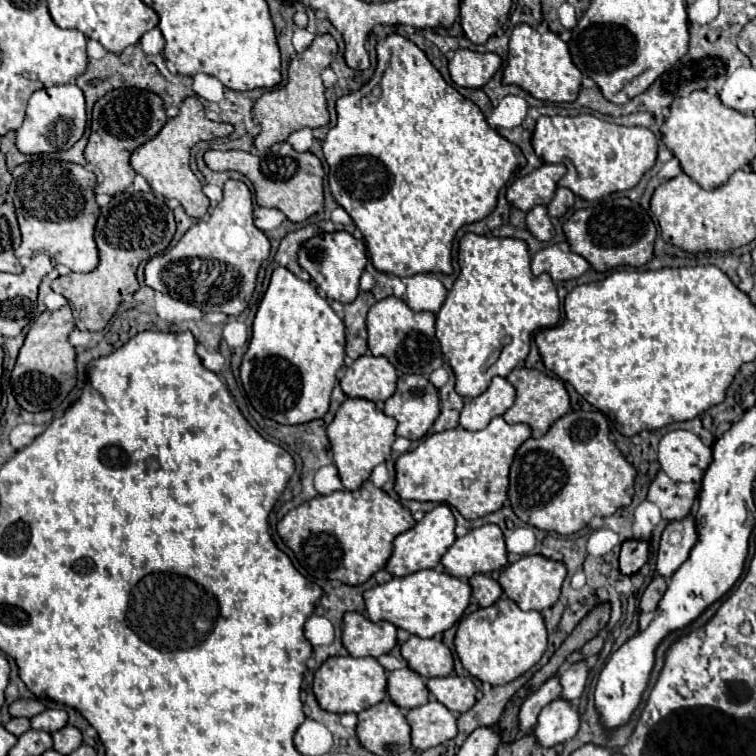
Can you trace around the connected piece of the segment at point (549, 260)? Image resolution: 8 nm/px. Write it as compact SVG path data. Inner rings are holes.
M566 242L542 248L540 252L536 252L532 256L532 272L536 276L542 272L548 272L554 282L578 278L588 268L590 268L590 264L580 254L572 252Z

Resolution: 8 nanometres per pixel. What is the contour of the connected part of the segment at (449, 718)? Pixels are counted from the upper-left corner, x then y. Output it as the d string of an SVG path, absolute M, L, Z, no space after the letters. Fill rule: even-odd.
M436 700L408 710L406 720L412 730L412 748L418 752L444 744L458 732L452 712Z

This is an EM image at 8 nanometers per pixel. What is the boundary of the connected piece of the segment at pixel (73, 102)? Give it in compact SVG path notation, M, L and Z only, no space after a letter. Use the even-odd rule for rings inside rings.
M62 84L36 90L26 108L24 124L16 130L16 148L22 154L50 154L72 148L86 128L84 94L76 84Z

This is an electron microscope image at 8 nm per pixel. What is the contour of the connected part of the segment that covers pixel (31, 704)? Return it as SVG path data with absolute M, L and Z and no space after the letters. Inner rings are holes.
M16 700L10 704L10 716L24 716L32 718L40 712L44 712L44 704L40 700Z

